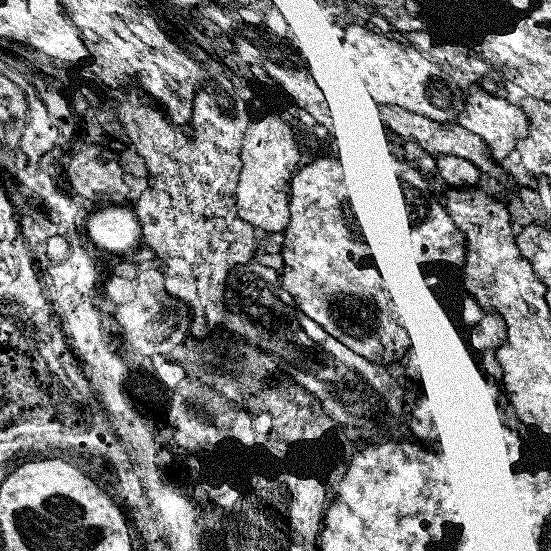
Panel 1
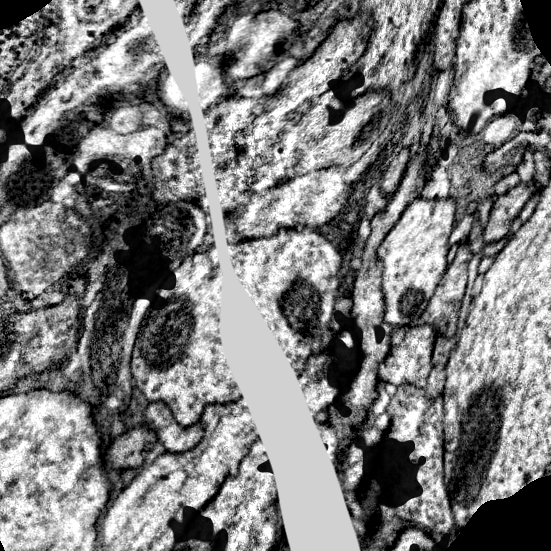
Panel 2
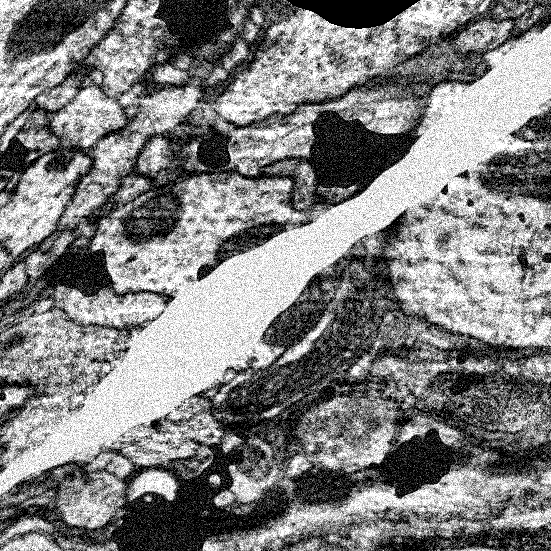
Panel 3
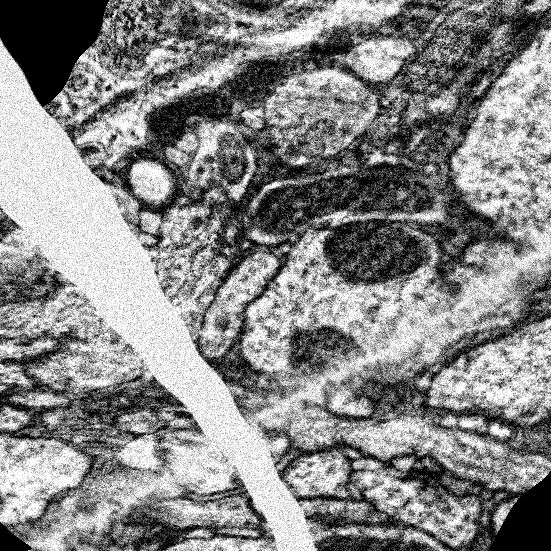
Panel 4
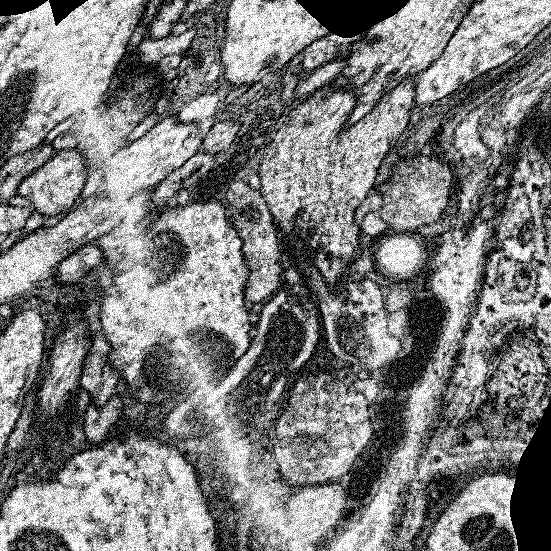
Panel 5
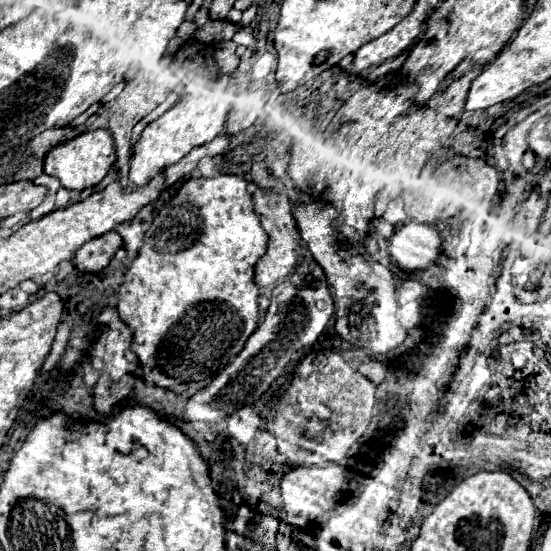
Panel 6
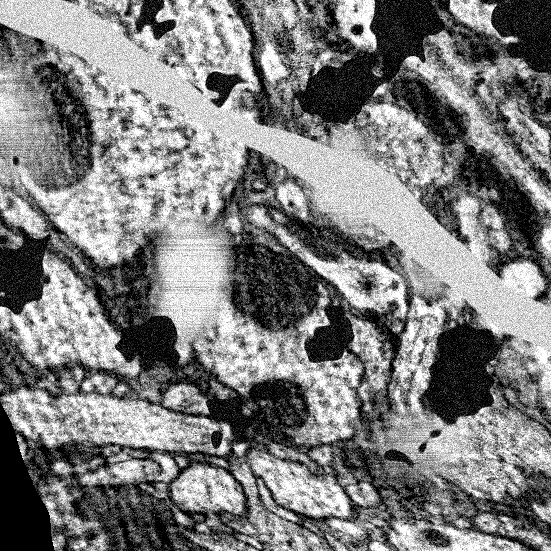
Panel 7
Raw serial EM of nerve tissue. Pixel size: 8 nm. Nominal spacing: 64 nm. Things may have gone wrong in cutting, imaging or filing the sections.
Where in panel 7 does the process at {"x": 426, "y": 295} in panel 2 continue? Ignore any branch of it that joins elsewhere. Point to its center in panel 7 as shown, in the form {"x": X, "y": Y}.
{"x": 292, "y": 485}

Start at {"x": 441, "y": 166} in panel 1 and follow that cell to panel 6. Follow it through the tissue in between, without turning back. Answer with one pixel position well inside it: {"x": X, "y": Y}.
{"x": 91, "y": 257}

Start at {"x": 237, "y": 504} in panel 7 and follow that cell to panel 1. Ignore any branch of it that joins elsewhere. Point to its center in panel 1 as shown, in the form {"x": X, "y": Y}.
{"x": 502, "y": 125}

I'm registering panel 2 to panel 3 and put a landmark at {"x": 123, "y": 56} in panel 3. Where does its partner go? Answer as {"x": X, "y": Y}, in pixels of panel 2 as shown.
{"x": 418, "y": 423}

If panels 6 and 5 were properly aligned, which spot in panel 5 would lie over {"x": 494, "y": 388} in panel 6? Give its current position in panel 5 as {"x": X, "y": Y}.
{"x": 491, "y": 388}

